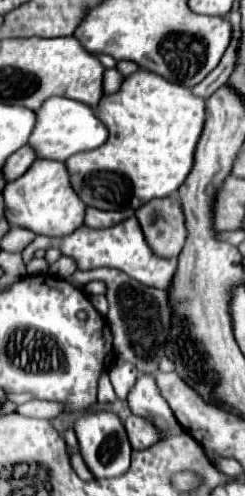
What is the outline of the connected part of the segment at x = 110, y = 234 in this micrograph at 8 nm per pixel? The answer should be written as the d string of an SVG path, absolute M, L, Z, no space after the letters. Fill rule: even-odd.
M135 216L111 226L111 228L103 228L103 230L93 230L87 226L77 228L71 236L63 236L63 238L49 238L49 236L37 236L25 250L23 250L23 260L29 262L33 258L35 250L47 250L47 248L59 248L59 252L63 256L69 256L77 262L79 270L93 270L93 268L117 268L123 270L125 274L129 274L131 278L139 280L141 284L147 284L151 288L163 288L167 290L171 286L171 276L175 276L175 268L177 268L177 258L157 258L141 232L141 226L137 222Z

